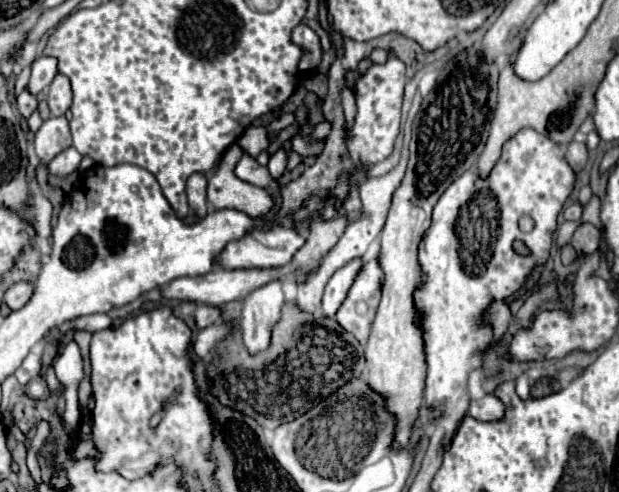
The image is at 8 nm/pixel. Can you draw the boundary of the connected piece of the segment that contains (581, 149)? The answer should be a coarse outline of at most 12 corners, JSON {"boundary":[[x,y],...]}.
{"boundary":[[570,142],[566,160],[580,174],[588,162],[586,144]]}

